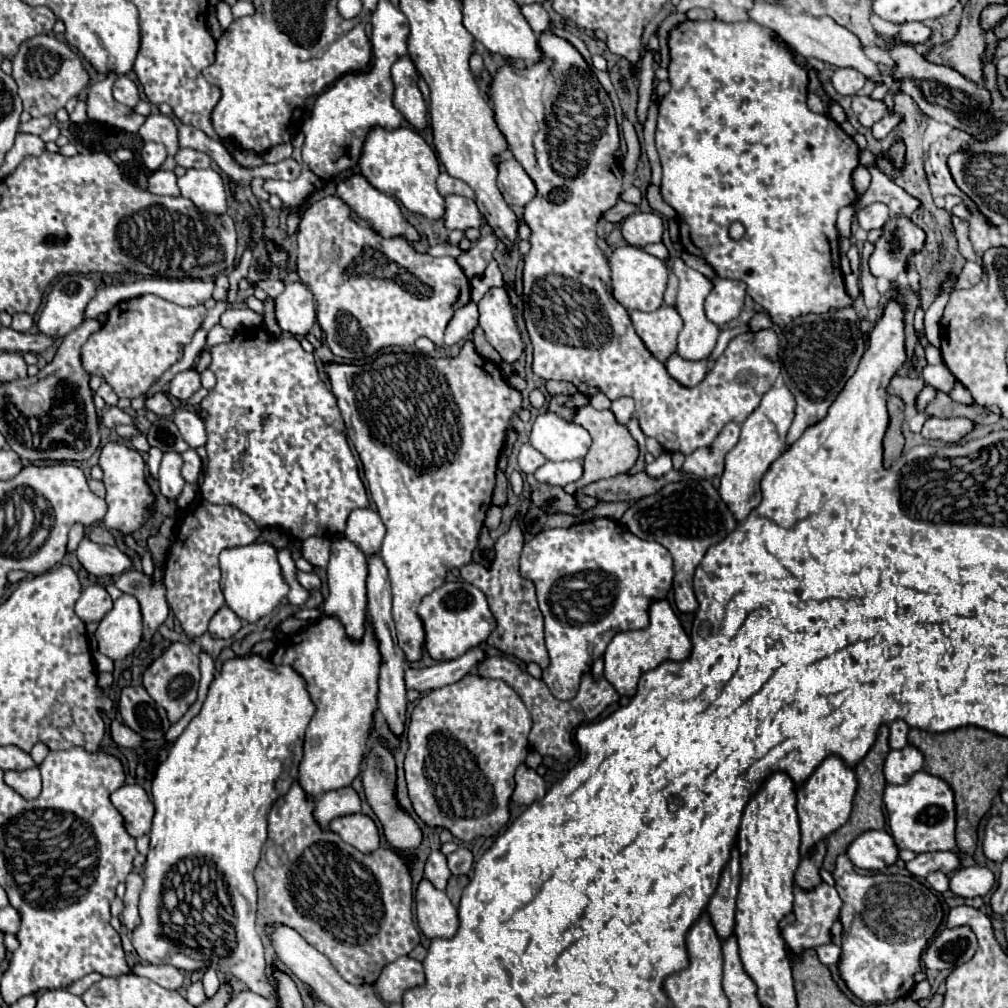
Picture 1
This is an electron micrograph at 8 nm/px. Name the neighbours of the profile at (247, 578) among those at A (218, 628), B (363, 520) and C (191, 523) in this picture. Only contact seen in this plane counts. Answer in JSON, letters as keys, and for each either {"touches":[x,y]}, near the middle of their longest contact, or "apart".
{"A":{"touches":[234,612]},"B":"apart","C":{"touches":[220,568]}}

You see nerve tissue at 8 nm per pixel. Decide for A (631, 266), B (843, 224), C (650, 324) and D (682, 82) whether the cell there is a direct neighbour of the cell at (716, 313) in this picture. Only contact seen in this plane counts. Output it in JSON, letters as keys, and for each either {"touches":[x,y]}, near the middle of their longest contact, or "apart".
{"A":"apart","B":"apart","C":"apart","D":{"touches":[736,279]}}

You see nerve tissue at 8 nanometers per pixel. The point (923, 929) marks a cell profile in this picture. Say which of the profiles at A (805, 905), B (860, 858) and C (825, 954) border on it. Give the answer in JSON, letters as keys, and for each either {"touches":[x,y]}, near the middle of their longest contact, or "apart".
{"A":{"touches":[841,900]},"B":{"touches":[849,859]},"C":{"touches":[841,953]}}

